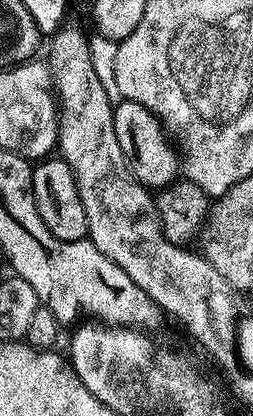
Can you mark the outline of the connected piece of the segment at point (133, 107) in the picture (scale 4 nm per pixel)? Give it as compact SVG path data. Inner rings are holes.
M119 99L114 104L114 125L124 162L138 183L151 190L161 190L179 179L179 149L172 143L165 124L157 116L136 102Z

